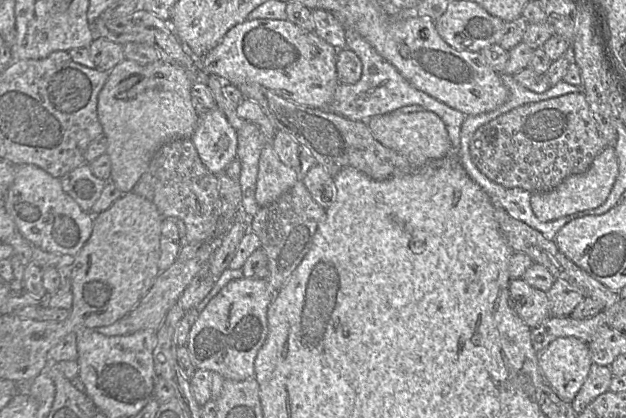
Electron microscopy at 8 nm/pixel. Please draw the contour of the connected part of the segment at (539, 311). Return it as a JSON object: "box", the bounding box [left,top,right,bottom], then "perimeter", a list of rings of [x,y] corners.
{"box":[509,279,551,329],"perimeter":[[[511,279],[509,304],[519,318],[531,329],[551,317],[546,292],[530,286],[523,279]]]}

